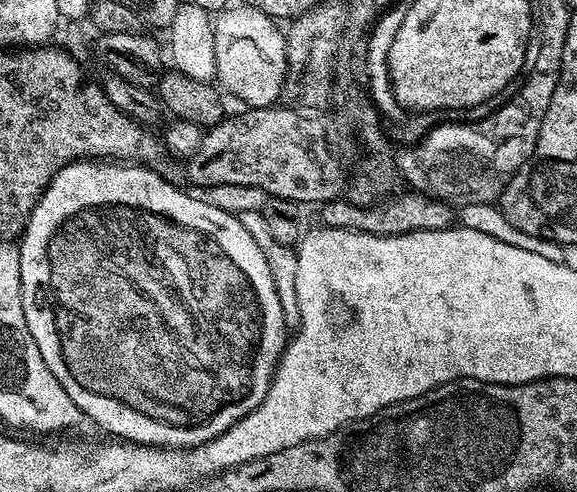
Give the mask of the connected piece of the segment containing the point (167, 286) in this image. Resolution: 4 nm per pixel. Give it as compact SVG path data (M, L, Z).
M77 160L68 163L67 166L63 166L53 176L52 183L44 189L44 193L37 200L32 213L28 215L28 220L25 222L22 231L22 237L18 242L20 247L22 312L26 320L26 328L30 328L30 336L34 336L34 344L38 344L38 352L42 356L46 368L50 368L50 372L54 372L58 384L62 384L62 388L66 388L66 396L70 396L70 400L74 400L74 404L85 419L89 418L90 421L97 422L102 429L109 430L112 433L109 435L115 436L117 439L125 442L135 442L142 446L158 446L161 448L200 446L203 442L208 442L222 432L229 430L235 422L242 420L242 416L246 416L251 410L258 408L258 404L262 404L262 400L272 383L272 376L276 372L276 365L280 362L280 355L283 354L286 345L286 334L284 338L286 327L284 325L282 304L278 300L278 292L274 288L274 280L270 276L270 266L266 264L266 256L262 256L262 248L258 248L258 244L254 244L254 236L250 236L250 232L246 232L246 228L242 228L237 215L222 212L222 208L214 208L203 197L195 198L194 195L187 194L186 191L179 190L176 186L171 186L162 175L155 174L154 171L147 170L144 166L132 165L136 164L113 164L108 160Z

